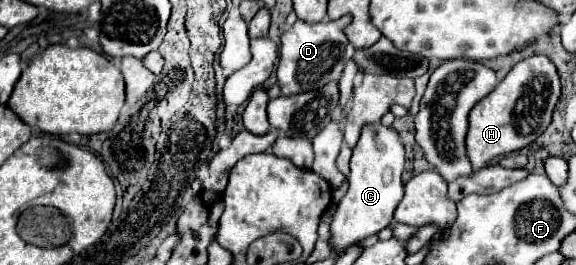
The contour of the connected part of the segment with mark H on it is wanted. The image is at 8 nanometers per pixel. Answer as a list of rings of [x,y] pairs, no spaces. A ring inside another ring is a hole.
[[[531,56],[511,68],[501,84],[469,112],[469,130],[465,136],[467,156],[473,170],[483,168],[491,158],[521,150],[545,132],[553,108],[559,100],[559,74],[547,56]]]

